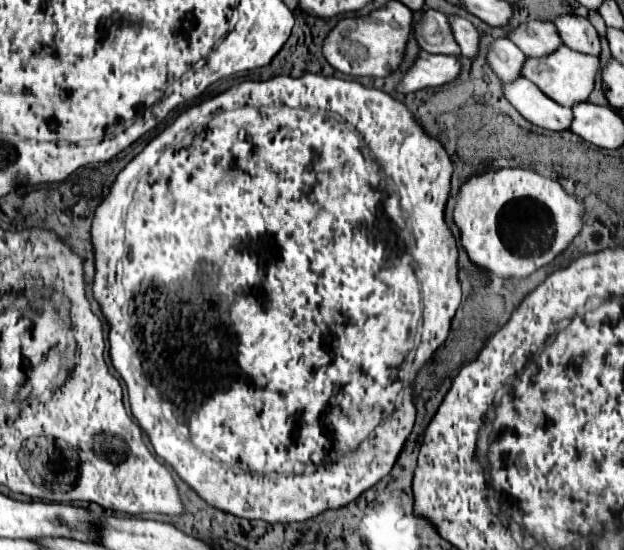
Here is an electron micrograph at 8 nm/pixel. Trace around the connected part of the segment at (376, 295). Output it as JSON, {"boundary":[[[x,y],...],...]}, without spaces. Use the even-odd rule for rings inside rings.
{"boundary":[[[305,74],[301,78],[275,76],[275,78],[265,80],[265,82],[243,82],[243,84],[235,86],[235,88],[231,88],[231,90],[227,90],[227,92],[223,92],[211,100],[205,100],[205,102],[189,108],[187,112],[183,112],[173,124],[167,126],[159,136],[153,138],[117,174],[109,196],[95,210],[93,228],[91,228],[93,250],[95,250],[95,270],[97,270],[95,280],[93,280],[93,294],[95,294],[97,302],[101,304],[103,314],[107,316],[107,320],[111,324],[111,332],[109,332],[111,362],[113,362],[115,370],[119,372],[119,376],[127,384],[131,412],[139,420],[141,428],[149,434],[149,440],[155,448],[155,454],[159,458],[163,458],[167,464],[171,464],[177,470],[177,474],[207,504],[219,508],[219,510],[225,510],[233,516],[247,518],[247,520],[303,522],[303,520],[309,520],[309,518],[321,514],[327,508],[339,508],[339,506],[349,504],[351,500],[359,498],[365,490],[369,490],[373,484],[377,484],[383,476],[387,476],[391,472],[395,458],[399,456],[407,436],[411,434],[413,422],[415,422],[415,406],[411,402],[411,386],[413,386],[413,378],[417,374],[417,368],[421,364],[425,364],[425,360],[431,358],[431,354],[437,350],[437,346],[441,346],[445,342],[445,338],[449,334],[451,318],[455,316],[459,302],[461,302],[461,286],[457,280],[457,246],[455,246],[455,240],[453,240],[453,236],[445,224],[445,216],[443,216],[445,202],[449,196],[451,174],[453,174],[453,164],[451,164],[445,148],[437,140],[429,138],[423,132],[423,128],[413,120],[413,114],[407,110],[407,106],[403,102],[391,98],[389,94],[385,94],[381,90],[365,88],[363,84],[359,84],[355,80],[343,80],[343,78],[321,76],[321,74]],[[341,176],[353,176],[353,178],[341,180]],[[361,202],[365,204],[365,220],[361,220]],[[401,370],[407,370],[407,382],[401,376]]]}

